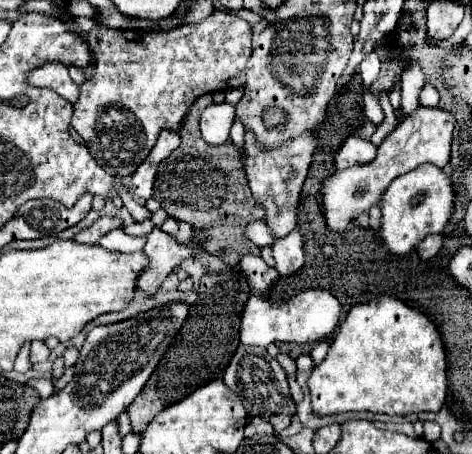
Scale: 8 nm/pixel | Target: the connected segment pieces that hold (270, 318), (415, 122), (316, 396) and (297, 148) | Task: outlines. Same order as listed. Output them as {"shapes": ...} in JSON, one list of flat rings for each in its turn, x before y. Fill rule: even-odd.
{"shapes":[[[318,288,306,290,290,298,288,304,280,306,274,306,260,296,252,296,244,306,244,314,240,316,240,344,256,344,266,348,272,342,296,342,296,344,318,342,334,332,340,320,340,312,342,312,340,302,328,290]],[[420,106,412,114,404,116,404,120,396,126,396,130,384,138,372,162,354,164,346,170,336,170,328,178,324,178,322,180,322,210,324,210,326,226,334,234,346,234,362,212,368,212,372,206,380,204,384,190,394,178,426,162,438,168,444,168,450,162,455,124,456,119,451,112,438,110,438,108,426,112,426,108]],[[384,296,368,304,352,306,346,320,338,326,328,356,320,366,312,370,308,388,312,396,312,410,320,416,340,414,348,410,368,410,400,416,406,416,410,412,438,412,446,400,446,352,442,338,434,322,426,314,408,306,406,302,400,302,398,298]],[[306,132,290,142,286,142,282,148,274,150,260,150,252,134,246,134,246,150,248,150,248,162,246,162,246,178,252,190,252,196,260,208,264,208,264,222,270,228,274,240,286,236,296,226,296,206,300,200,300,190,308,174,308,166,312,162,312,152,316,150,316,134]]]}

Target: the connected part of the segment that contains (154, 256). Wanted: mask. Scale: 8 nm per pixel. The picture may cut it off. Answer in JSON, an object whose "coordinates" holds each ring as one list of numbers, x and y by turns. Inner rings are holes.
{"coordinates":[[152,230,144,244,144,254,148,256,148,270,140,274,138,288,156,292,164,278,184,260,194,256,194,252,200,252,200,246,192,242,190,246,180,246,170,234,162,230]]}

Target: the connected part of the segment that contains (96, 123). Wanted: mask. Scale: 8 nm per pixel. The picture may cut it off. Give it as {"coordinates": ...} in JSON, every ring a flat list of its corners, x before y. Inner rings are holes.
{"coordinates":[[214,10,202,22,184,24,168,32,96,26,88,32,86,42,92,52,94,72,98,72,98,78,94,76,80,86,80,96,72,114,72,128,82,136,94,160,108,170,108,174,122,178,130,176,144,162,162,130,172,130,176,134,182,132,182,122,196,98,208,92,244,88,246,62,252,54,252,28,234,12]]}

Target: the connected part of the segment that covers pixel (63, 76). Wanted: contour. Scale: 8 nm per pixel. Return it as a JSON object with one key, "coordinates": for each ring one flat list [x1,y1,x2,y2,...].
{"coordinates":[[44,62,44,66,30,70,26,82,34,88,52,88,68,102,76,102,78,86,68,76,68,68,62,62]]}

